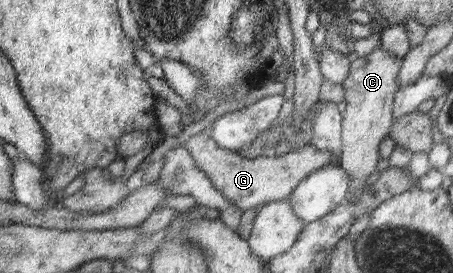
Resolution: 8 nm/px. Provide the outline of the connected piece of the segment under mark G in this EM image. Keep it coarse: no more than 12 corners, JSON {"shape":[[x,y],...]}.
{"shape":[[207,133],[185,147],[213,186],[245,212],[287,200],[337,164],[311,144],[247,158]]}

